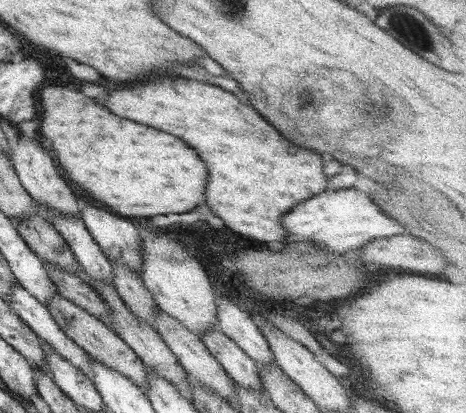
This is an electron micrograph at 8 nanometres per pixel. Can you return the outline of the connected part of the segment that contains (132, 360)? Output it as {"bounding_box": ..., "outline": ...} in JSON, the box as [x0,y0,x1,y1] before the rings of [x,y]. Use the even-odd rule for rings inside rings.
{"bounding_box":[46,293,149,393],"outline":[[[59,293],[49,300],[49,304],[46,307],[57,322],[57,325],[61,327],[69,339],[75,341],[89,356],[95,358],[101,364],[117,370],[117,372],[135,382],[135,386],[139,386],[145,393],[149,383],[147,383],[147,371],[142,359],[114,332],[109,324],[96,319],[93,315],[84,311],[81,307],[77,307],[75,303],[67,300]]]}

